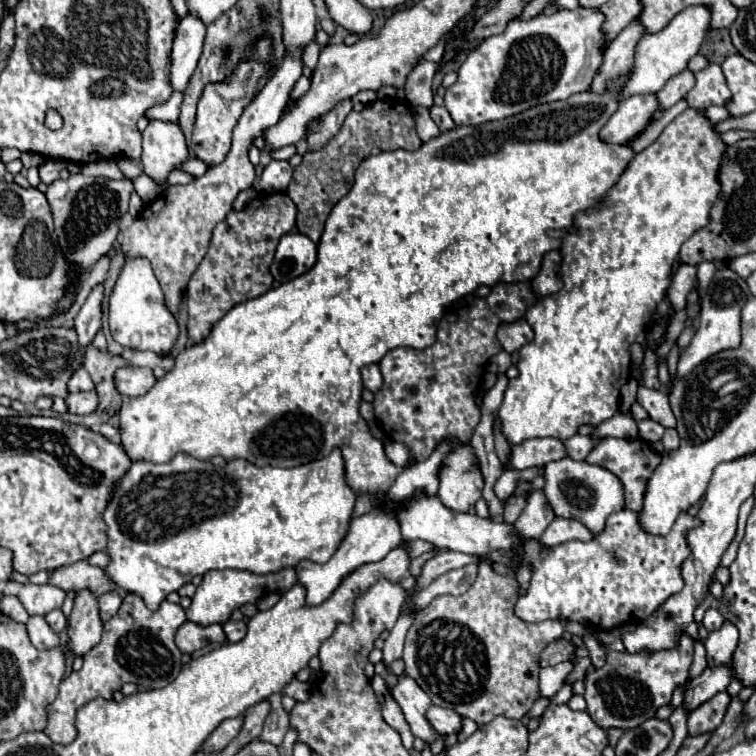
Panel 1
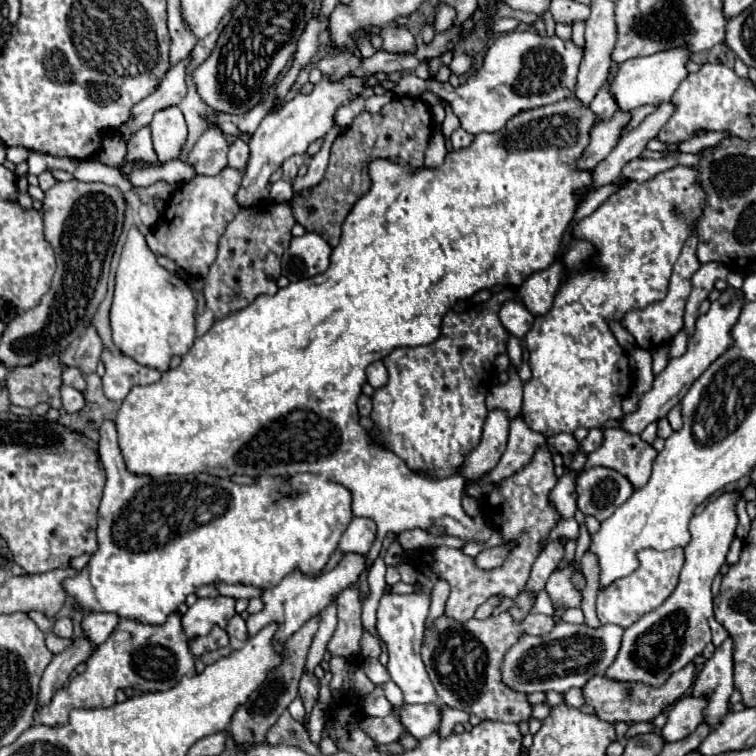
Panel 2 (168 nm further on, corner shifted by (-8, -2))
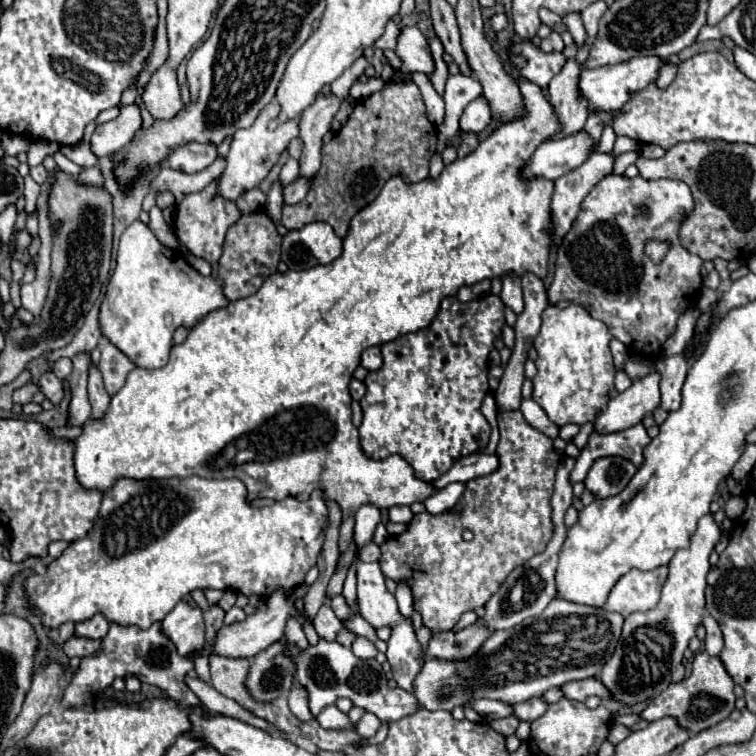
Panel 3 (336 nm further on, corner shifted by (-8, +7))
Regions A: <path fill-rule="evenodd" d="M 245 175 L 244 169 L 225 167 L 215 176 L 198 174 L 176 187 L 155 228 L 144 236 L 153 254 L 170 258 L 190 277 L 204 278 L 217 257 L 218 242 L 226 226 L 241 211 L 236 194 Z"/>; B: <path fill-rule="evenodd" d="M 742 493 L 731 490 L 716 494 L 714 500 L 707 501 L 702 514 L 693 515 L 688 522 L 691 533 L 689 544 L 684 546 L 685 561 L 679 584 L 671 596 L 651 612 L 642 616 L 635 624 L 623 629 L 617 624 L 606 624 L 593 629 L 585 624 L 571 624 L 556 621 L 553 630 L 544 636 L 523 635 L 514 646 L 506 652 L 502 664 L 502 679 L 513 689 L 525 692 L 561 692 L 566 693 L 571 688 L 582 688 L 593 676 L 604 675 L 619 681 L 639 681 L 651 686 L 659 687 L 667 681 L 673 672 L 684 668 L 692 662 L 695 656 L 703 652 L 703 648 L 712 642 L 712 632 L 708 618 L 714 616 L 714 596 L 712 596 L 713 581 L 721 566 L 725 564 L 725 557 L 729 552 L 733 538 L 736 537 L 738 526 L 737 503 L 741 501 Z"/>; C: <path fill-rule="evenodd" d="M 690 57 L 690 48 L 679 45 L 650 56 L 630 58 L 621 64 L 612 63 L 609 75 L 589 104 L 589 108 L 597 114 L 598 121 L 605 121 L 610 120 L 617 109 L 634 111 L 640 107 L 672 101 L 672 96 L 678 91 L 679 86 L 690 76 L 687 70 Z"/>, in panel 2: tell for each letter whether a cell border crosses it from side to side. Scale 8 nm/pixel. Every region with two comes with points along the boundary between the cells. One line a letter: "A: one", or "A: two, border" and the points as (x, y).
A: one
B: two, border (624, 629), (620, 648), (604, 671), (604, 674)
C: two, border (620, 64), (610, 82), (610, 91), (619, 108)

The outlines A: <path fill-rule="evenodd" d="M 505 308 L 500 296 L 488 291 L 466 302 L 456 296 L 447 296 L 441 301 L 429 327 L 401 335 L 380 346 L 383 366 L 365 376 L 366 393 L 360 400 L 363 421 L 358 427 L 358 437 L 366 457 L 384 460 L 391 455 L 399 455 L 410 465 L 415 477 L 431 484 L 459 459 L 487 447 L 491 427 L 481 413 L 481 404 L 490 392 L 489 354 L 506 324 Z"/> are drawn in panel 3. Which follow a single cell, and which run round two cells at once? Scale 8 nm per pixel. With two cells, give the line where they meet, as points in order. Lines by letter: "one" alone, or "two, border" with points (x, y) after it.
A: one

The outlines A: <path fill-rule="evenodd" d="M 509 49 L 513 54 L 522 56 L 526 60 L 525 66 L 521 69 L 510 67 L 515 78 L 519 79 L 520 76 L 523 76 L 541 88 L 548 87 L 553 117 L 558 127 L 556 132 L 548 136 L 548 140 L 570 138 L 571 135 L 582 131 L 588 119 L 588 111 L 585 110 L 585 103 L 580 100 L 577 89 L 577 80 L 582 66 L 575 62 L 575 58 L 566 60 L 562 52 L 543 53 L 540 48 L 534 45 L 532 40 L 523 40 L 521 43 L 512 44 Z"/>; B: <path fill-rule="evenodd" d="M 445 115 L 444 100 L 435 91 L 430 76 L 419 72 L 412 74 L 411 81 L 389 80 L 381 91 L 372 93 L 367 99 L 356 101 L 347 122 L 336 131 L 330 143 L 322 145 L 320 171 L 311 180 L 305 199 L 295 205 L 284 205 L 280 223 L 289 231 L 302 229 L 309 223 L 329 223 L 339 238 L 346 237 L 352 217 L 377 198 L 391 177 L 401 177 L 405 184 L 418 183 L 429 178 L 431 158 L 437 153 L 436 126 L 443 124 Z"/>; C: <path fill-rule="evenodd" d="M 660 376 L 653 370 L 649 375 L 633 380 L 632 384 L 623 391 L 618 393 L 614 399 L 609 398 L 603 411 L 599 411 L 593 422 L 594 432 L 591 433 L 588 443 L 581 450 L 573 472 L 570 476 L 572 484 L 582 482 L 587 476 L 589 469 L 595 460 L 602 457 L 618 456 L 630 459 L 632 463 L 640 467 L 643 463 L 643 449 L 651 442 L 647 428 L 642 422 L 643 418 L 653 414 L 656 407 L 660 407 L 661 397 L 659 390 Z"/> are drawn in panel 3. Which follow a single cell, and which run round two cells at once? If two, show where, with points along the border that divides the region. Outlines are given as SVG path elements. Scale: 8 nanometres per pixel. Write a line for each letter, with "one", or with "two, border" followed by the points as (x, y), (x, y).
A: two, border (566, 60), (550, 79), (548, 86)
B: two, border (412, 79), (422, 97), (426, 116), (435, 126)
C: two, border (642, 422), (637, 422), (621, 430), (603, 435), (594, 432)

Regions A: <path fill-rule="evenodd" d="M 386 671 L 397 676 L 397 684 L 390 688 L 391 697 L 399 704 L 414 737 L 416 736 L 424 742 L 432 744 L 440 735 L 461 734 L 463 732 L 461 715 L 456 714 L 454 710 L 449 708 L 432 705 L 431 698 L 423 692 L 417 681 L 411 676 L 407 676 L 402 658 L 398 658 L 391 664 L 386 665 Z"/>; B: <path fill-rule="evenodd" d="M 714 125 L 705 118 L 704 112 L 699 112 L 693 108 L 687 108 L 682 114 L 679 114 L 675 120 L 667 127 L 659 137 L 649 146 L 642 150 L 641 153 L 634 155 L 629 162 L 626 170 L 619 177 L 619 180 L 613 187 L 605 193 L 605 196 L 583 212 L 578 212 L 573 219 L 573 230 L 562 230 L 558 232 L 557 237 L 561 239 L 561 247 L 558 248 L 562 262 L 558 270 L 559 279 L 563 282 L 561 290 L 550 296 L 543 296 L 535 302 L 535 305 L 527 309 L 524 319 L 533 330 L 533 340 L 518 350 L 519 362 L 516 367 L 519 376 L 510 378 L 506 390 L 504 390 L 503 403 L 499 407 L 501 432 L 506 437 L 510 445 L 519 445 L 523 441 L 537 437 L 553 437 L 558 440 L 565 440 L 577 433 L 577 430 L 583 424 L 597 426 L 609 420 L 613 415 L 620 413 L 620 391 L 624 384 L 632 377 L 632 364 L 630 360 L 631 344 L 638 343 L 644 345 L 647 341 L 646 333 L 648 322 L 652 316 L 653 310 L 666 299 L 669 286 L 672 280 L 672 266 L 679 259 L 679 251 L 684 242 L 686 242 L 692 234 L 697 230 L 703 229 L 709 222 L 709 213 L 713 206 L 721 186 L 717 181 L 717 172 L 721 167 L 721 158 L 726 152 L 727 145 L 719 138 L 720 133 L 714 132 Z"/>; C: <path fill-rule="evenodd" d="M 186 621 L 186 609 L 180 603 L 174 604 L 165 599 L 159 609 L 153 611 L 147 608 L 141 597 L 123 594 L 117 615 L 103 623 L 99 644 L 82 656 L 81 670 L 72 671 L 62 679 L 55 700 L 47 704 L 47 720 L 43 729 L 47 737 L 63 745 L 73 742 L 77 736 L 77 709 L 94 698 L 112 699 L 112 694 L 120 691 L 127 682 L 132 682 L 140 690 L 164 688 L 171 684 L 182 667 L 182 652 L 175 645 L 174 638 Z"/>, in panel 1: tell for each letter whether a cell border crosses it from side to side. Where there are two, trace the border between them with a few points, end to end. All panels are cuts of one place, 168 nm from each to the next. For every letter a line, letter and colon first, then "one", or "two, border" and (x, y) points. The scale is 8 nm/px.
A: two, border (431, 704), (425, 712), (425, 717), (430, 725), (440, 734)
B: one
C: one

